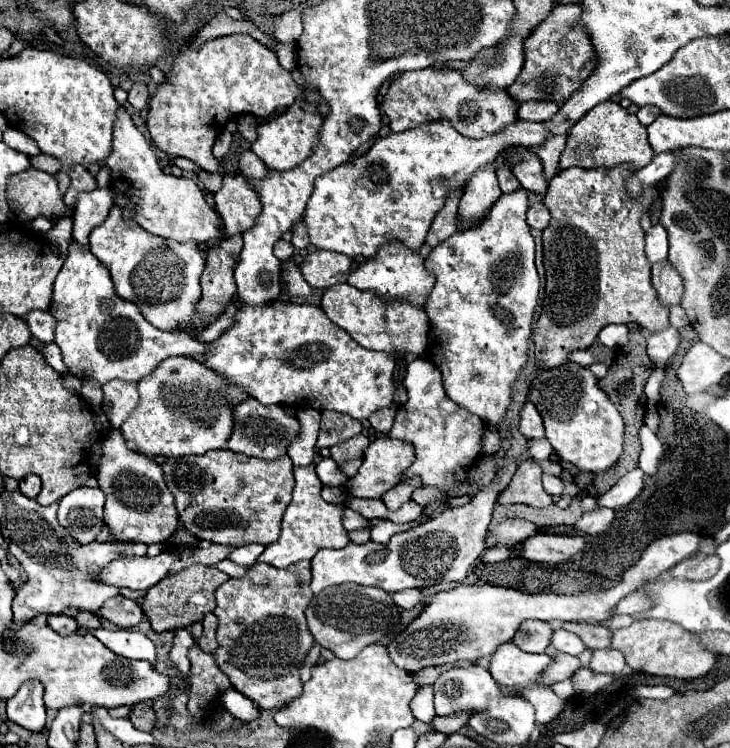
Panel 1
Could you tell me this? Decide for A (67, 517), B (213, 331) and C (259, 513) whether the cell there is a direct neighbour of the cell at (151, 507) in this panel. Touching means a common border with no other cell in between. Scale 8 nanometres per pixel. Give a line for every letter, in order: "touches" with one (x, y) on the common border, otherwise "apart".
A: touches (103, 505)
B: apart
C: touches (172, 494)

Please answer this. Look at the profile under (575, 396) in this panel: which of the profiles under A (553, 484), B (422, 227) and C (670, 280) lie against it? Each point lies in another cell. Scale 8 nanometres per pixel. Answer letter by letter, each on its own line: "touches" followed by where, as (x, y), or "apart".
A: apart
B: apart
C: apart

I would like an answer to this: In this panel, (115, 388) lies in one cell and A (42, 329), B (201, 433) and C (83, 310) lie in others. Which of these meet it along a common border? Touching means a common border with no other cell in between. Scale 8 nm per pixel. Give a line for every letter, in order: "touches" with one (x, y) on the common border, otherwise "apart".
A: apart
B: touches (134, 407)
C: touches (120, 378)

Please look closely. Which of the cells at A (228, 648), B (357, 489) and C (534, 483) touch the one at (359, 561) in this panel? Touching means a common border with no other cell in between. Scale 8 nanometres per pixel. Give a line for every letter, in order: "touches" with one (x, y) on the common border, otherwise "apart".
A: touches (311, 578)
B: apart
C: touches (508, 483)

